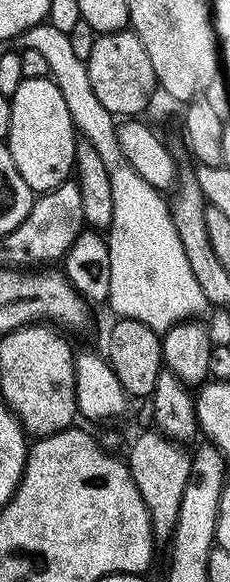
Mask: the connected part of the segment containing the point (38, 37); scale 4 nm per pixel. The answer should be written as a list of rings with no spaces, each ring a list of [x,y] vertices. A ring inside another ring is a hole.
[[[45,22],[19,35],[18,44],[21,49],[37,50],[43,54],[50,76],[68,105],[77,133],[99,152],[110,175],[112,220],[108,229],[108,306],[115,310],[118,318],[135,318],[159,332],[165,332],[175,324],[191,319],[188,317],[200,313],[208,303],[189,267],[184,244],[180,244],[167,199],[131,166],[124,164],[117,143],[117,123],[92,91],[85,61],[73,51],[69,34]]]

